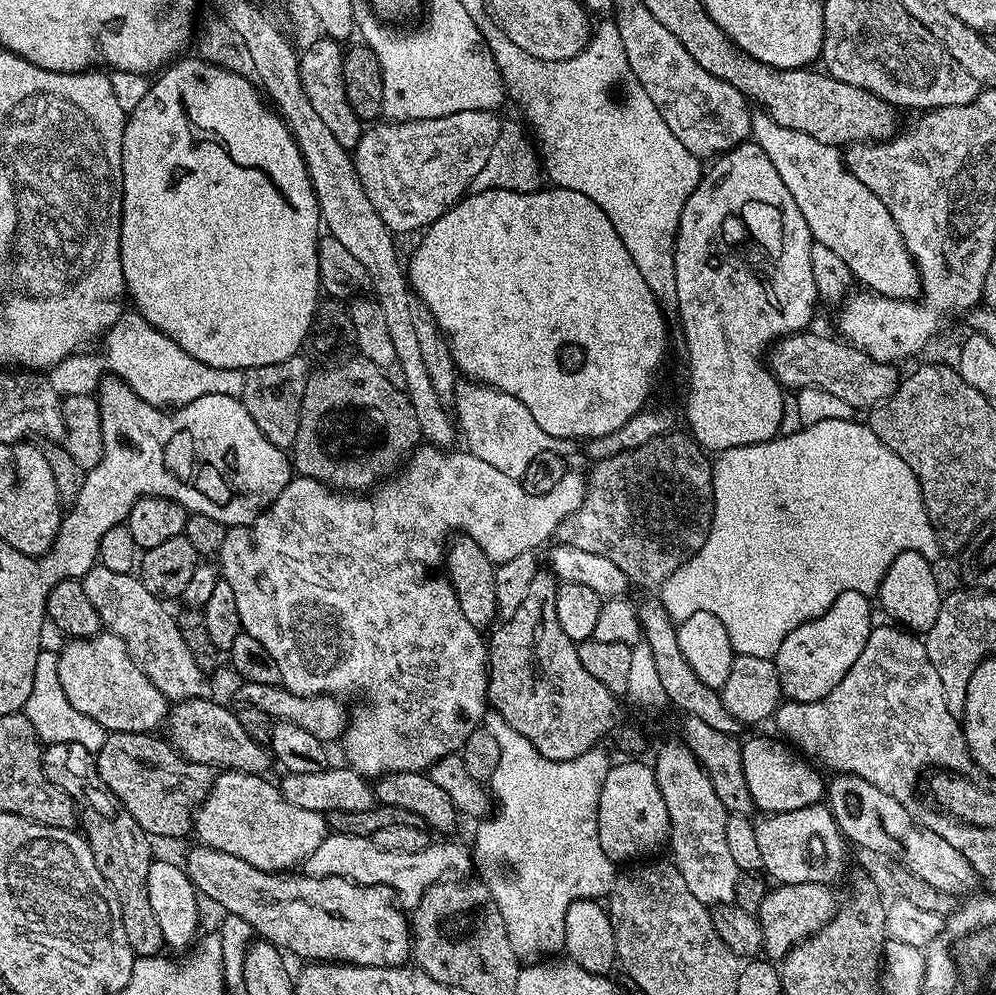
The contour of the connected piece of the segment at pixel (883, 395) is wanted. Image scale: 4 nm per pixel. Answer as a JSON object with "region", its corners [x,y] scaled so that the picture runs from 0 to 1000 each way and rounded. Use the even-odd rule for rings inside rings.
{"region":[[[808,332],[797,334],[794,338],[785,338],[774,347],[769,358],[769,370],[771,366],[772,372],[779,377],[780,387],[791,392],[824,390],[829,392],[829,396],[837,396],[837,400],[845,400],[845,404],[856,412],[863,409],[874,412],[887,402],[896,399],[906,381],[905,375],[900,375],[900,366],[882,364],[864,350],[858,350],[854,344],[834,342],[831,338],[822,338],[815,333]]]}

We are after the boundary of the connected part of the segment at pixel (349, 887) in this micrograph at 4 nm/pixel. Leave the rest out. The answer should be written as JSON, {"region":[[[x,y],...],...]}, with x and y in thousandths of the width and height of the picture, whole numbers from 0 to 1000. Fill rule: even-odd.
{"region":[[[196,851],[191,853],[189,861],[183,864],[183,871],[188,876],[189,881],[193,883],[193,889],[197,892],[198,897],[202,902],[210,901],[219,912],[225,913],[224,916],[226,918],[238,920],[239,923],[243,923],[244,926],[249,927],[258,942],[268,945],[270,949],[277,950],[278,953],[284,955],[286,958],[292,959],[294,957],[295,960],[302,961],[302,966],[305,967],[340,967],[342,969],[358,969],[359,971],[367,971],[368,973],[400,973],[409,966],[406,964],[411,964],[414,961],[414,934],[412,932],[411,922],[396,909],[386,911],[386,909],[382,909],[382,905],[378,905],[378,903],[382,903],[382,897],[385,895],[384,892],[367,888],[357,888],[353,884],[344,884],[338,880],[310,880],[308,878],[302,879],[302,884],[297,888],[297,884],[293,881],[293,878],[264,876],[263,874],[259,874],[259,870],[251,870],[251,866],[243,866],[243,862],[235,862],[235,858],[227,858],[218,852]],[[363,921],[369,921],[369,925],[371,927],[378,927],[380,931],[373,931],[373,933],[369,931],[369,937],[367,937],[367,931],[363,931]]]}

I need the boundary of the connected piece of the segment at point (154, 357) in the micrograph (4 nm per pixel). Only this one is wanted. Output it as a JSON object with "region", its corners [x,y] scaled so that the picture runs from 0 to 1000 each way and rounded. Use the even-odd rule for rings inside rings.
{"region":[[[126,312],[122,315],[118,324],[114,324],[114,328],[102,340],[103,346],[104,362],[100,358],[84,358],[85,356],[68,358],[47,375],[50,388],[60,399],[95,395],[106,374],[104,366],[111,377],[126,382],[131,392],[143,400],[143,404],[149,404],[156,410],[181,410],[207,396],[227,396],[238,400],[244,396],[246,375],[242,371],[207,368],[207,364],[191,360],[191,356],[187,356],[179,344],[153,330],[151,324],[147,324],[147,320],[136,312]]]}

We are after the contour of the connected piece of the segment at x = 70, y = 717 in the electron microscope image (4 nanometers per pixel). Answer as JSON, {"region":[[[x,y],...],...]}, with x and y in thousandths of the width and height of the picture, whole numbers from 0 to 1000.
{"region":[[[41,653],[38,657],[38,666],[34,669],[34,690],[30,692],[30,702],[24,707],[22,715],[30,722],[34,734],[45,749],[74,746],[78,750],[86,750],[86,754],[93,758],[104,749],[104,731],[94,726],[94,722],[78,718],[78,714],[70,710],[66,697],[62,697],[62,689],[58,685],[58,658],[55,654]]]}

